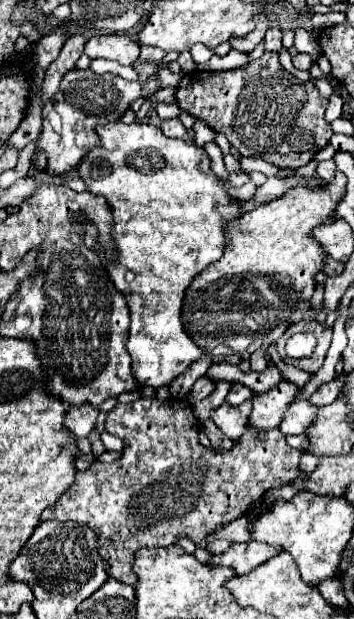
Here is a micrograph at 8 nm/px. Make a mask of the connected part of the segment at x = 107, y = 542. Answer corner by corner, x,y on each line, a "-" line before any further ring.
141,397
141,399
135,399
133,403
127,403
127,405
117,403
117,405
109,411
109,417
107,417
107,421
105,421
105,431
109,431
109,433
113,433
113,435
117,435
117,437
123,439
125,449
123,449
121,459
115,461
115,463
111,463
111,465
99,465
99,463
95,463
95,465
91,465
85,473
77,473
75,483
73,483
73,485
59,497
59,501
55,503
55,511
53,511
53,507
51,507
51,509
45,509
45,513
43,513
41,517
43,517
43,521
45,521
45,519
53,519
53,517
59,519
59,521
69,521
69,519
71,519
71,521
85,523
85,525
93,527
93,529
97,531
97,535
99,535
99,551
101,551
101,557
107,561
107,569
109,569
107,573
109,573
111,577
117,577
117,579
123,581
123,583
129,583
129,585
137,585
137,575
133,573
133,553
135,553
137,549
141,549
141,547
167,547
167,545
171,545
171,543
175,543
177,539
183,539
183,537
187,537
187,539
191,539
191,541
203,541
203,539
207,539
211,533
215,533
215,529
219,529
219,527
231,523
231,521
237,519
237,517
243,517
243,515
247,513
247,509
249,509
255,501
259,501
269,489
283,487
283,485
295,481
295,479
301,475
301,471
299,471
299,451
287,445
285,435
281,433
279,427
277,427
277,429
269,429
269,431
259,431
259,433
257,433
253,427
247,427
247,431
241,435
241,439
239,439
239,441
235,443
235,447
229,449
229,451
217,451
217,449
213,449
213,447
201,445
201,443
197,441
197,421
195,421
193,409
191,409
191,405
185,403
183,399
159,401
159,399
145,399
145,397

